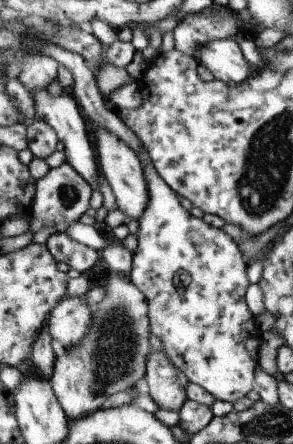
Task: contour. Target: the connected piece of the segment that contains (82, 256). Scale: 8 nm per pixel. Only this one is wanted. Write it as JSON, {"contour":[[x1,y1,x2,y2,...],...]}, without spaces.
{"contour":[[66,231,54,232,45,244,58,262,65,262,80,273,93,270,101,260,97,250,73,240]]}

